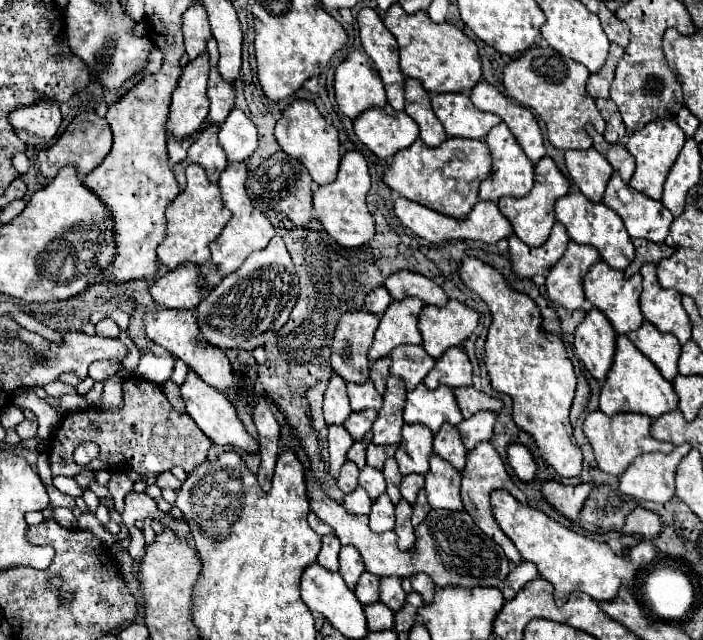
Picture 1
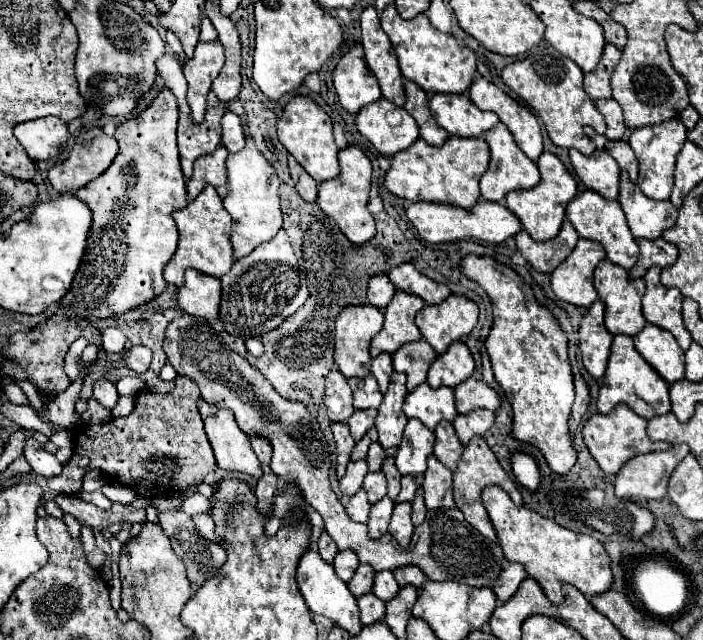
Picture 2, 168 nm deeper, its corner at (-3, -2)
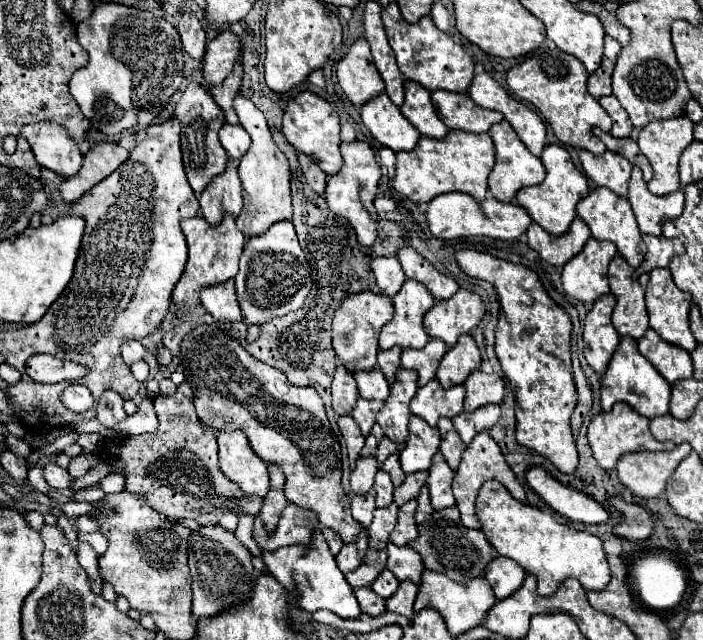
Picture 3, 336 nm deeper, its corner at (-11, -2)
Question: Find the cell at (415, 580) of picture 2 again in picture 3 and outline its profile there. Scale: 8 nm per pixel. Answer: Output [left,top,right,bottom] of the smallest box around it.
[387,544,425,584]

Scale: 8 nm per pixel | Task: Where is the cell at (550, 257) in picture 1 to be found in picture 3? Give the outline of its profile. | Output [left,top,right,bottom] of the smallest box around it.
[527,218,591,268]

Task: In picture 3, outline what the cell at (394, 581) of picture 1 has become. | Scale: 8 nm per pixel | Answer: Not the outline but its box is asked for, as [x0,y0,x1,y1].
[373,568,399,598]

